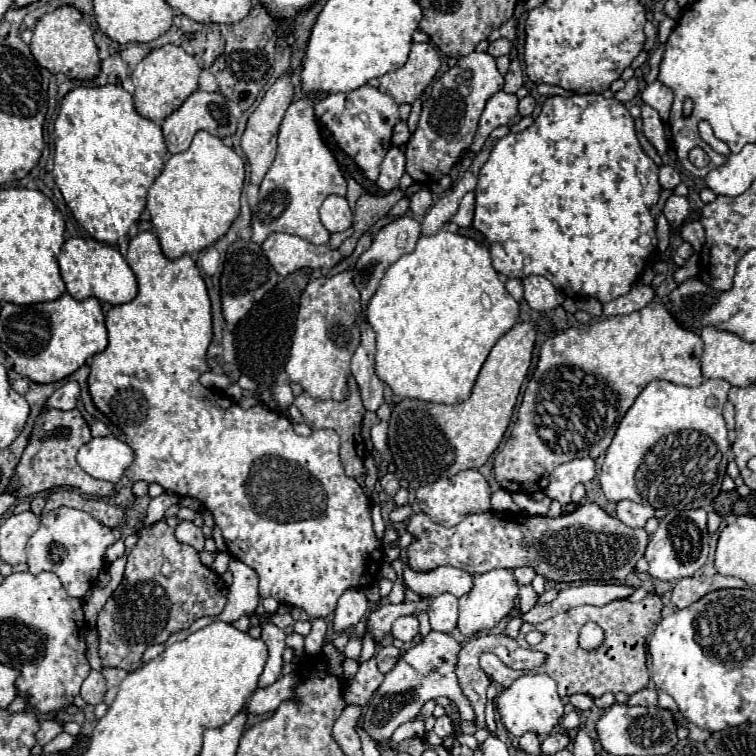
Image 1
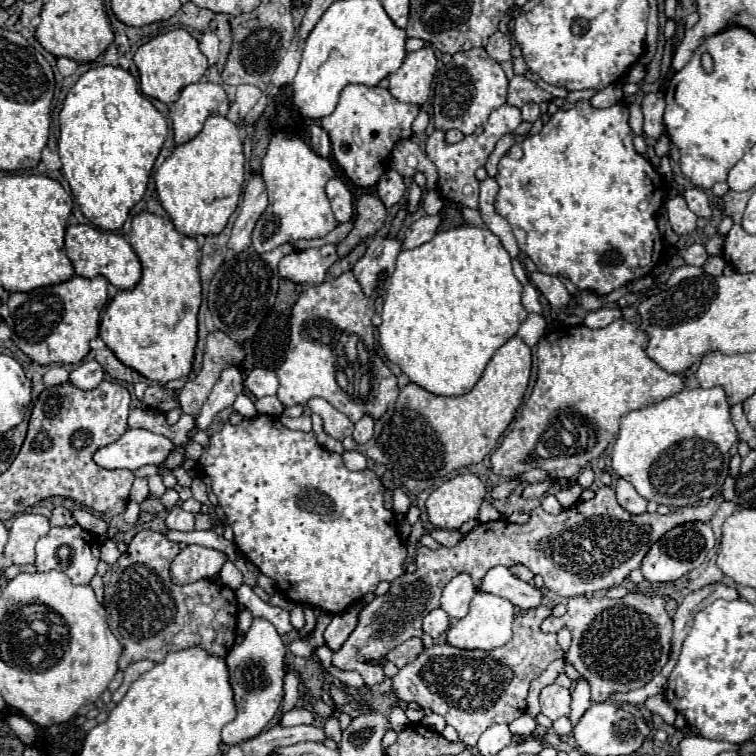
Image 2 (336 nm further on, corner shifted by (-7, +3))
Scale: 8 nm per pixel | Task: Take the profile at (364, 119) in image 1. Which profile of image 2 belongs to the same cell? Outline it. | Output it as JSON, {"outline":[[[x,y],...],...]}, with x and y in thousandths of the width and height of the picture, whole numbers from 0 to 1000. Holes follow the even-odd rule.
{"outline":[[[463,111],[452,119],[450,124],[450,135],[444,140],[444,146],[423,159],[423,167],[434,175],[437,185],[439,185],[439,204],[444,209],[444,214],[450,217],[450,222],[458,228],[458,233],[471,243],[471,246],[495,246],[500,243],[503,233],[511,228],[513,222],[513,209],[516,201],[521,196],[521,190],[534,180],[534,175],[545,175],[545,161],[553,153],[556,140],[550,138],[534,138],[526,135],[513,119],[495,114],[495,116],[484,116],[484,114],[474,114],[474,111]]]}

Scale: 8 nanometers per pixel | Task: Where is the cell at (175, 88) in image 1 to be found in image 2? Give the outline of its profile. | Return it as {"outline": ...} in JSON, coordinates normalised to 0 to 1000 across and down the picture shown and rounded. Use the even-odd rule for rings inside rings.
{"outline":[[[233,37],[225,42],[217,42],[193,58],[188,58],[177,71],[177,85],[185,95],[185,116],[193,127],[209,130],[220,138],[228,138],[235,127],[235,122],[257,108],[265,108],[270,95],[275,93],[275,79],[262,63],[262,53],[249,45],[243,37]]]}

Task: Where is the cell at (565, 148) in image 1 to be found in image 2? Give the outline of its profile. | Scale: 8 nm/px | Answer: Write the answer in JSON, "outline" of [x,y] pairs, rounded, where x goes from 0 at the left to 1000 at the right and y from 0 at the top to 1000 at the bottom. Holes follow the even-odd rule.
{"outline":[[[767,132],[754,146],[743,146],[741,143],[720,164],[714,177],[701,180],[701,183],[696,183],[688,190],[680,190],[677,198],[661,212],[659,230],[656,230],[656,238],[661,243],[661,254],[656,259],[656,280],[664,283],[675,294],[688,331],[704,341],[704,347],[712,352],[714,360],[720,360],[720,362],[741,362],[741,365],[757,370],[765,384],[783,384],[783,386],[788,386],[794,392],[802,392],[810,384],[815,384],[820,378],[828,378],[831,373],[836,373],[836,370],[841,370],[841,368],[847,368],[852,362],[860,362],[870,352],[870,344],[873,344],[873,336],[876,336],[876,315],[873,315],[873,307],[868,302],[868,280],[870,280],[870,275],[878,267],[881,251],[876,251],[878,241],[876,241],[873,230],[862,222],[862,217],[852,206],[847,206],[839,198],[836,183],[839,183],[839,177],[836,177],[833,167],[831,167],[831,143],[828,140],[812,138],[807,143],[786,143],[786,140],[780,140],[778,132]]]}

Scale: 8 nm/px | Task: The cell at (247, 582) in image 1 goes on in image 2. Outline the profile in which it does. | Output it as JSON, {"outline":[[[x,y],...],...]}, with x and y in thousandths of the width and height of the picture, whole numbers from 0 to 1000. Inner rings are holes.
{"outline":[[[336,817],[328,839],[317,852],[310,852],[299,868],[299,881],[304,889],[304,905],[310,913],[310,931],[312,931],[312,950],[310,955],[299,958],[294,966],[294,981],[307,987],[323,979],[341,974],[354,955],[362,950],[365,939],[376,923],[376,876],[378,854],[365,836],[365,831],[347,817]]]}

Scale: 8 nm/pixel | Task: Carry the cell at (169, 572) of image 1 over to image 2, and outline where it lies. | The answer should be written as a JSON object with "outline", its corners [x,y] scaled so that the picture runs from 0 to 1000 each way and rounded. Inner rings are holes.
{"outline":[[[185,701],[175,717],[169,720],[169,728],[153,741],[153,746],[146,749],[146,754],[138,759],[138,804],[143,812],[143,828],[148,839],[156,844],[156,849],[164,854],[164,862],[159,868],[159,886],[164,886],[169,878],[183,873],[204,873],[214,876],[222,862],[243,860],[254,854],[265,854],[267,860],[278,862],[280,868],[299,868],[302,860],[310,854],[312,847],[312,812],[315,799],[312,788],[302,775],[291,775],[280,767],[262,767],[246,775],[233,775],[225,767],[222,751],[228,738],[238,730],[235,720],[222,714],[212,704],[201,701]]]}

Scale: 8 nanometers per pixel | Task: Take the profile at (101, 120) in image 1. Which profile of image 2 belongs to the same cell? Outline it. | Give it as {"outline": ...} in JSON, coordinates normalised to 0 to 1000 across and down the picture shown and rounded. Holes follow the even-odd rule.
{"outline":[[[159,87],[122,90],[93,116],[79,148],[79,225],[108,283],[124,299],[135,304],[161,302],[172,275],[193,254],[220,175],[220,156],[188,127],[180,103]]]}

